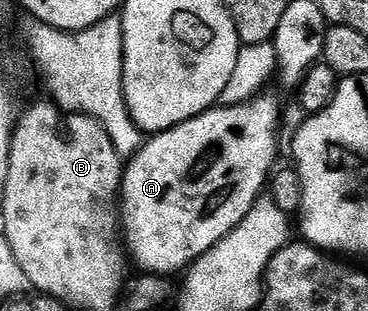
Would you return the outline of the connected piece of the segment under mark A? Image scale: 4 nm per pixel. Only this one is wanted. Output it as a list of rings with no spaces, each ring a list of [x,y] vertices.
[[[256,95],[252,100],[236,107],[213,106],[202,115],[190,118],[170,130],[155,133],[151,138],[145,139],[140,149],[136,151],[136,155],[127,161],[122,185],[122,240],[131,259],[133,261],[136,259],[144,267],[141,269],[145,273],[165,278],[171,277],[173,275],[171,272],[183,273],[199,256],[206,254],[206,250],[213,248],[218,241],[226,238],[226,234],[230,234],[230,230],[237,228],[242,218],[246,218],[246,214],[250,214],[252,207],[261,199],[260,191],[263,188],[265,191],[270,180],[270,173],[277,167],[276,151],[280,148],[280,100],[276,96],[266,95]]]

